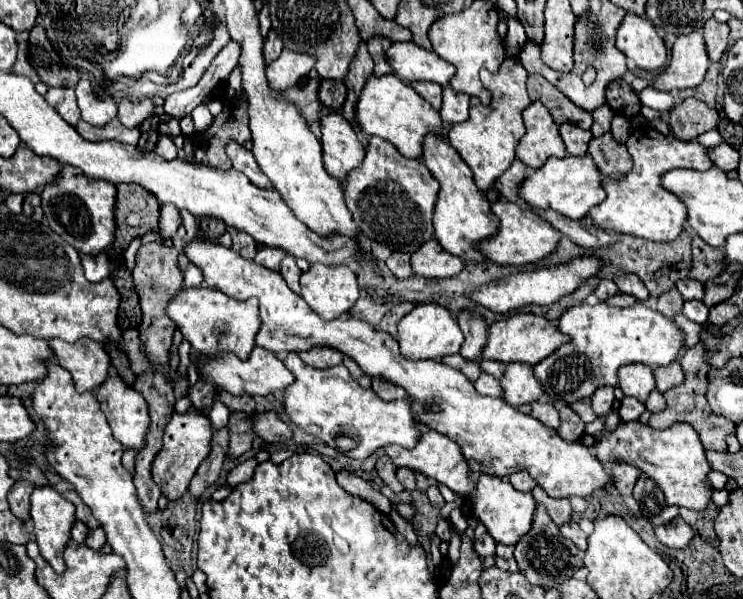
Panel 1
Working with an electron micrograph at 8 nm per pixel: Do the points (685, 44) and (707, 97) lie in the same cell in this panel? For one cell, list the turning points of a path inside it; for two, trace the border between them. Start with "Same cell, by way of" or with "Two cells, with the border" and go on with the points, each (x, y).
Two cells, with the border (681, 90), (687, 88), (696, 88), (698, 87), (698, 85), (701, 85), (704, 82), (709, 66), (711, 66), (712, 63)

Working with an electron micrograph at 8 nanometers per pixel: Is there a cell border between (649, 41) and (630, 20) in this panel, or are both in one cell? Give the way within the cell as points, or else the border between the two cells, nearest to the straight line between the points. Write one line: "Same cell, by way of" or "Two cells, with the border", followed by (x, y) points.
Same cell, by way of (644, 35)

